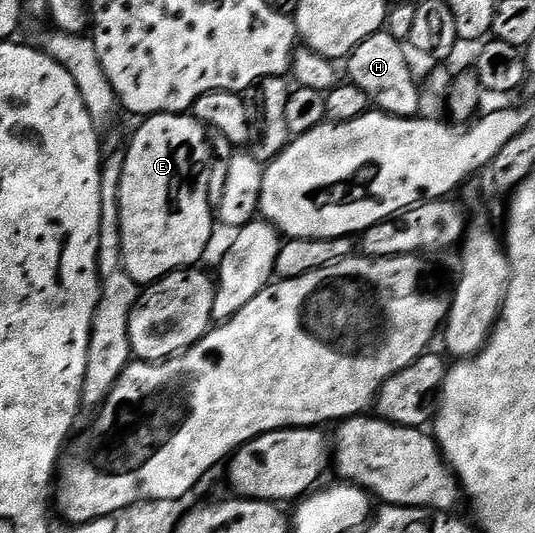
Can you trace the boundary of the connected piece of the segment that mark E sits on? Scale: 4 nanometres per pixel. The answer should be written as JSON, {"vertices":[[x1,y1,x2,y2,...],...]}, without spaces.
{"vertices":[[191,113,183,114,153,114,145,117,144,122,136,130,136,135,132,138,132,143,123,151,125,166,122,168,120,184,120,232,121,232,121,256,124,260,126,272,139,283,141,287,151,286,159,278,164,278,167,274,173,274,176,270,187,270,195,267,196,262,208,250,208,245,212,242,212,222,214,226,214,208,208,199,208,189,210,188,210,176,212,175,212,146,208,143,209,131,203,122,198,121]]}

